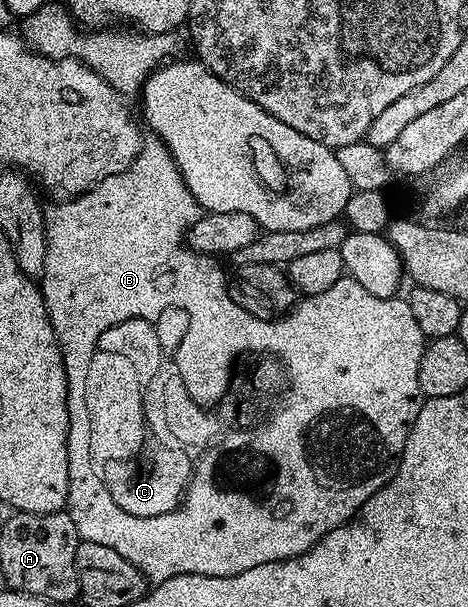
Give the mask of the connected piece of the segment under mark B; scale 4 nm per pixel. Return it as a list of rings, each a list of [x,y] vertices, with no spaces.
[[[150,138],[143,143],[142,151],[138,153],[138,157],[131,162],[128,167],[125,168],[120,174],[116,174],[115,176],[109,176],[108,178],[104,178],[95,186],[95,188],[91,188],[89,192],[85,192],[82,196],[76,196],[72,200],[64,200],[61,202],[54,202],[45,209],[46,214],[46,241],[48,242],[48,254],[44,258],[44,270],[42,271],[42,275],[40,277],[40,287],[42,289],[42,296],[46,300],[46,309],[48,310],[48,314],[50,315],[50,321],[52,322],[52,326],[54,327],[54,333],[56,334],[56,338],[58,339],[58,345],[60,346],[60,350],[62,351],[62,361],[64,362],[64,366],[67,370],[70,371],[70,377],[66,380],[72,380],[72,410],[68,410],[68,422],[74,422],[74,418],[78,416],[78,424],[84,424],[86,426],[86,410],[76,410],[78,406],[76,406],[76,390],[78,388],[82,388],[82,384],[78,386],[76,384],[76,350],[78,350],[78,354],[82,352],[80,348],[84,348],[84,354],[86,352],[90,352],[90,348],[93,348],[94,337],[97,332],[101,332],[104,326],[114,326],[119,324],[120,322],[124,322],[125,320],[149,320],[154,322],[157,316],[160,314],[162,310],[167,309],[168,307],[179,307],[188,312],[188,334],[185,335],[183,341],[180,342],[177,351],[173,353],[172,359],[175,360],[178,365],[176,365],[176,371],[180,378],[183,379],[184,386],[187,387],[187,390],[193,392],[194,396],[198,397],[198,400],[210,401],[214,400],[215,396],[218,396],[220,392],[225,388],[226,378],[228,375],[235,371],[236,366],[234,363],[237,362],[238,356],[242,356],[245,352],[264,352],[260,354],[269,354],[271,357],[277,358],[280,361],[281,367],[284,369],[285,375],[288,377],[288,382],[290,378],[290,388],[294,392],[290,392],[286,397],[284,395],[281,397],[280,403],[277,405],[275,410],[275,418],[272,424],[270,424],[267,428],[262,428],[262,431],[258,432],[247,432],[246,436],[252,436],[252,446],[256,446],[256,448],[264,448],[264,450],[268,450],[268,438],[274,438],[274,446],[280,446],[280,452],[282,452],[282,456],[284,456],[284,452],[300,452],[302,454],[302,472],[300,472],[300,464],[292,464],[292,468],[290,470],[296,470],[296,472],[290,472],[290,474],[296,474],[296,476],[292,476],[292,480],[286,480],[286,488],[282,488],[282,494],[278,492],[276,494],[276,498],[274,498],[274,502],[276,502],[276,506],[278,508],[272,508],[272,510],[276,510],[276,514],[268,514],[268,510],[270,508],[264,508],[264,506],[268,506],[268,504],[256,504],[256,508],[250,508],[250,510],[266,510],[266,514],[256,514],[256,518],[254,518],[254,522],[252,522],[252,526],[254,528],[242,528],[242,526],[246,526],[244,524],[244,520],[242,520],[242,510],[248,510],[248,508],[240,508],[240,506],[246,506],[246,496],[240,496],[240,494],[220,494],[218,496],[218,500],[216,502],[212,502],[212,500],[202,500],[202,514],[194,514],[196,510],[186,510],[186,508],[181,508],[182,512],[174,512],[171,515],[167,515],[166,513],[163,515],[162,519],[153,519],[152,517],[148,517],[147,519],[139,519],[138,517],[133,517],[132,514],[125,513],[124,510],[120,508],[115,503],[111,503],[110,501],[110,493],[105,488],[105,484],[102,481],[102,477],[100,475],[99,469],[89,464],[87,461],[87,457],[80,458],[80,452],[78,452],[78,428],[74,428],[74,424],[68,424],[68,498],[66,499],[66,508],[70,513],[70,517],[72,518],[72,522],[76,522],[76,530],[78,531],[79,537],[82,540],[91,540],[92,542],[100,542],[100,546],[112,546],[112,550],[116,550],[116,554],[124,554],[124,558],[128,558],[128,562],[132,562],[132,566],[136,566],[142,571],[142,575],[146,577],[147,581],[157,582],[159,580],[167,580],[168,578],[176,578],[180,574],[204,574],[205,576],[231,576],[232,574],[244,574],[244,570],[252,570],[252,566],[260,566],[261,564],[267,564],[268,562],[280,562],[281,560],[287,560],[288,558],[292,558],[293,556],[299,556],[300,554],[304,554],[309,550],[312,546],[316,546],[321,540],[326,537],[328,533],[332,530],[336,530],[341,526],[341,524],[347,524],[348,521],[352,519],[352,517],[359,512],[360,509],[364,506],[364,502],[368,502],[368,498],[372,498],[372,494],[376,494],[376,490],[380,490],[388,481],[393,478],[396,474],[396,470],[400,466],[400,458],[402,457],[402,451],[404,450],[404,446],[408,442],[408,434],[412,430],[412,422],[416,422],[416,414],[420,414],[420,410],[422,409],[424,403],[424,397],[422,391],[420,390],[420,358],[424,354],[424,350],[426,349],[426,345],[428,343],[425,334],[420,330],[420,326],[416,322],[415,316],[412,314],[412,310],[410,309],[410,301],[409,299],[399,298],[397,295],[388,297],[387,300],[384,298],[378,298],[377,296],[370,294],[368,290],[364,290],[363,286],[360,286],[360,282],[353,280],[351,278],[343,278],[336,282],[336,286],[330,287],[329,290],[324,290],[324,294],[316,294],[315,296],[307,296],[305,299],[301,301],[297,306],[289,309],[285,314],[279,315],[282,316],[279,320],[253,320],[252,317],[249,316],[248,313],[245,312],[244,309],[241,308],[240,305],[237,304],[236,301],[230,297],[230,292],[226,289],[226,276],[222,273],[222,268],[217,259],[213,256],[205,256],[204,254],[200,254],[199,252],[193,252],[190,247],[188,247],[184,241],[186,238],[186,232],[191,226],[198,221],[200,215],[200,207],[196,198],[193,197],[193,194],[189,192],[188,186],[185,184],[184,178],[181,176],[181,170],[177,168],[177,163],[174,161],[174,156],[171,154],[169,149],[166,147],[162,141],[157,138]]]

